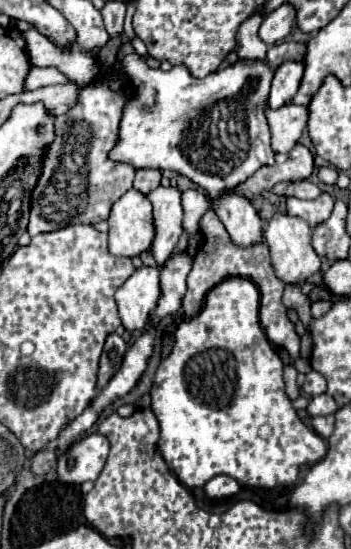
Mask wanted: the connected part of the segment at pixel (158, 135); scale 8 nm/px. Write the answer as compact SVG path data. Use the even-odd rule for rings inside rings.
M123 44L121 64L129 74L135 92L131 102L127 102L123 108L119 138L109 154L113 162L129 164L135 170L175 170L177 174L187 176L205 188L211 198L219 198L223 190L239 186L239 182L245 182L261 166L273 162L275 152L271 150L265 106L275 70L267 66L267 60L237 60L219 72L213 72L205 78L195 78L185 66L173 66L169 72L153 70L135 54L131 44ZM213 104L221 104L225 108L225 126L217 126L221 116ZM203 110L209 110L209 128L205 132L209 144L207 156L197 154L195 148L191 152L179 148L179 142L185 138L191 120Z

